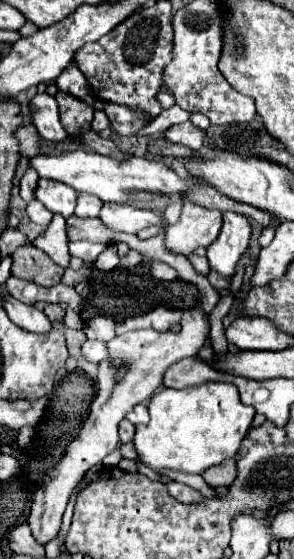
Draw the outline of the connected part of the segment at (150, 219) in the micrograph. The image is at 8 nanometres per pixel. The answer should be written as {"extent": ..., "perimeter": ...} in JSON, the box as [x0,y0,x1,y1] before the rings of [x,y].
{"extent":[99,203,163,233],"perimeter":[[[105,203],[99,217],[103,219],[103,223],[107,223],[109,229],[125,233],[137,233],[163,221],[161,213],[155,213],[151,209],[137,209],[127,203]]]}

